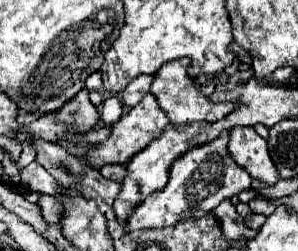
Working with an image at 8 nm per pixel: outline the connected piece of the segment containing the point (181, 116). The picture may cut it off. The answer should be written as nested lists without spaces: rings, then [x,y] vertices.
[[[179,58],[179,60],[171,60],[171,62],[163,64],[161,70],[155,74],[155,80],[149,90],[151,94],[155,94],[159,106],[167,112],[171,124],[191,124],[197,120],[215,122],[215,120],[221,120],[223,116],[227,116],[231,110],[235,110],[235,106],[239,106],[237,102],[213,102],[209,96],[199,92],[195,86],[195,80],[187,74],[189,64],[191,64],[189,58]]]

